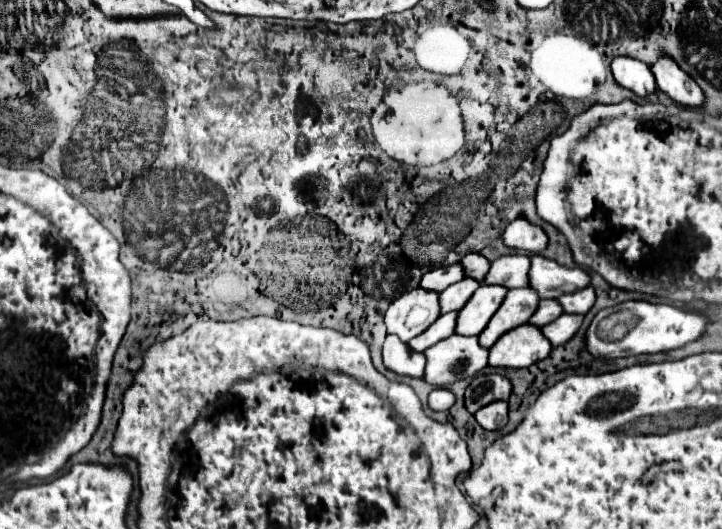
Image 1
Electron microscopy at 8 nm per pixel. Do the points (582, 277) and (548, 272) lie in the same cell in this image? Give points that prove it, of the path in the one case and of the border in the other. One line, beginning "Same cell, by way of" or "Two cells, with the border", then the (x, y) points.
Same cell, by way of (565, 274)

